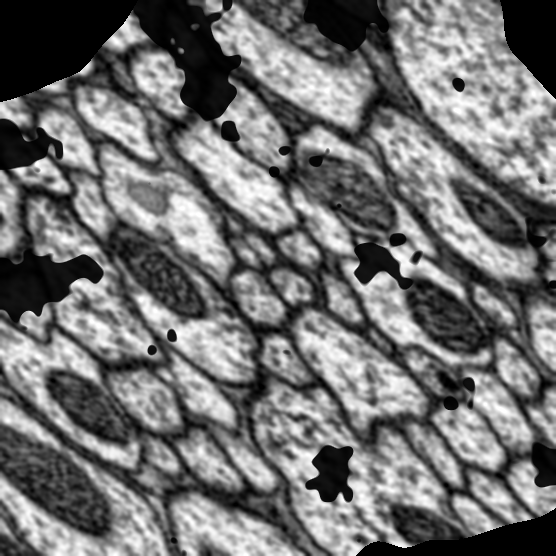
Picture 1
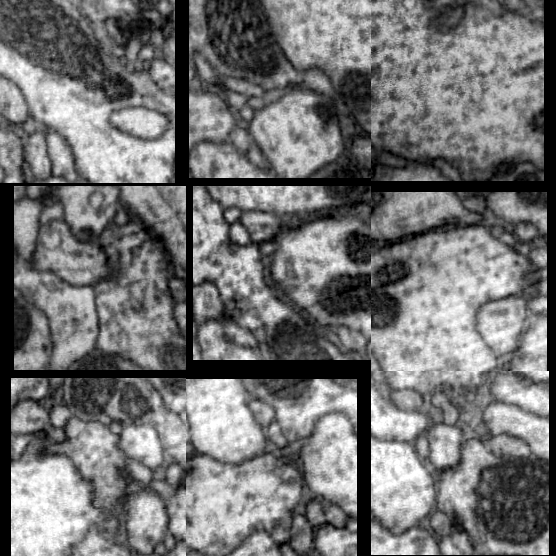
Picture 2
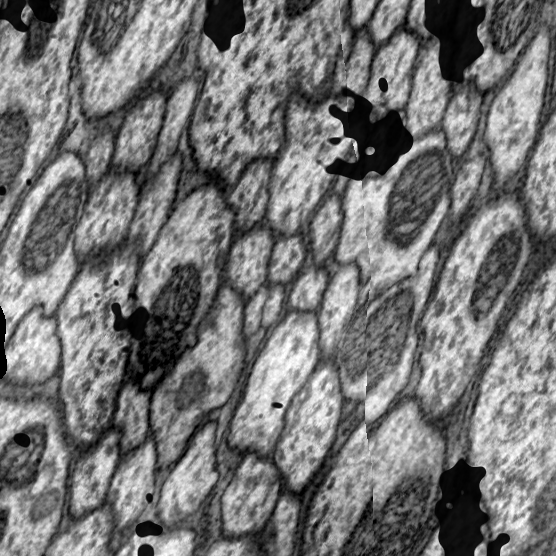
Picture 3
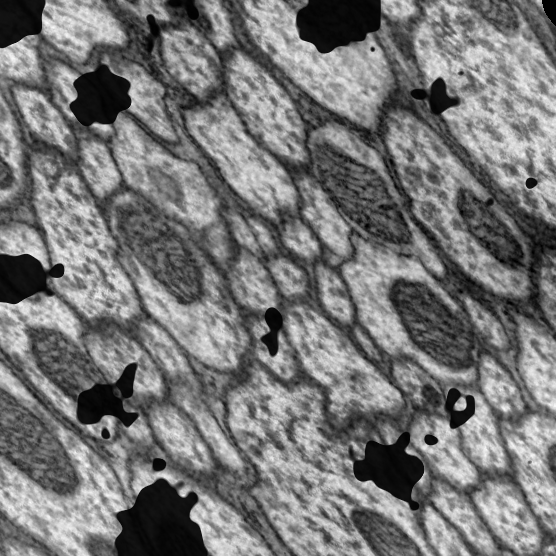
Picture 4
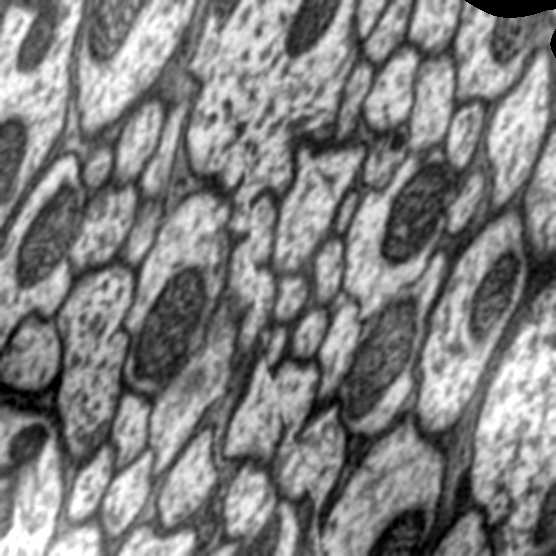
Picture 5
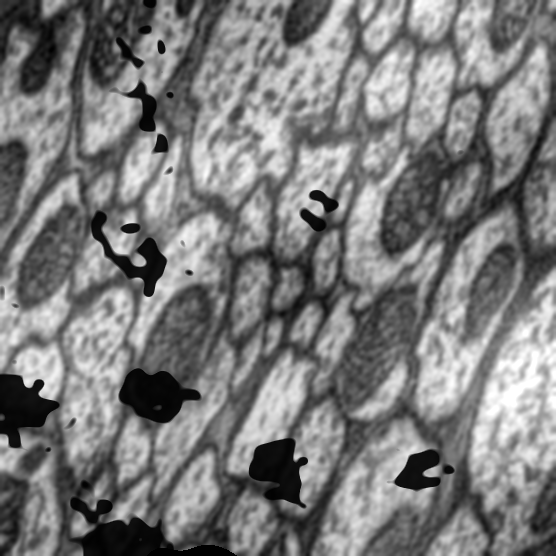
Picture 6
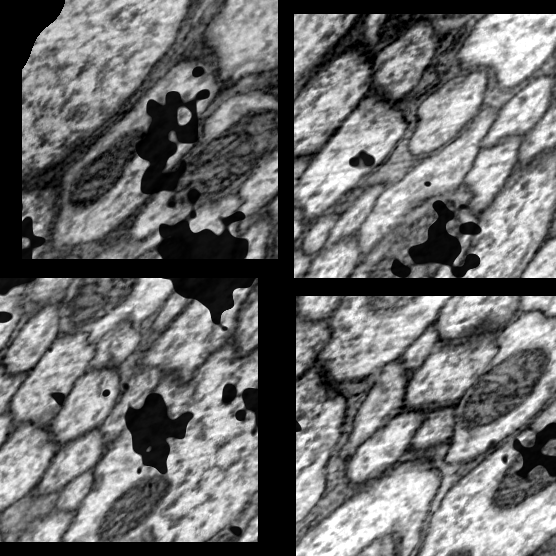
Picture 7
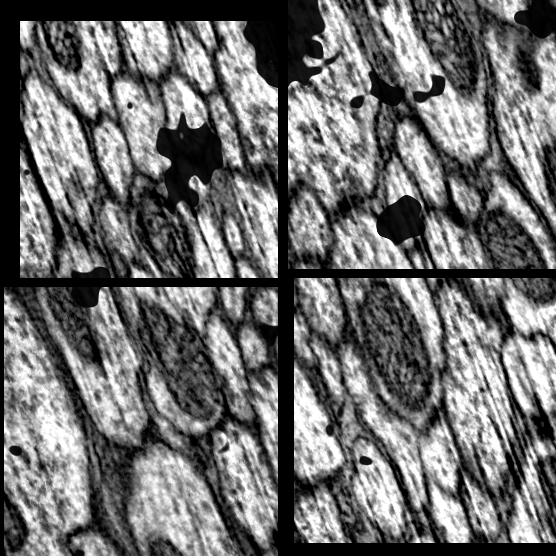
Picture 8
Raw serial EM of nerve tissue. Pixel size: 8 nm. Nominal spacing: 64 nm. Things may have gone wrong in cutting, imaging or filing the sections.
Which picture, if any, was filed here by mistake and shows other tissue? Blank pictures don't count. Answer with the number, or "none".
2

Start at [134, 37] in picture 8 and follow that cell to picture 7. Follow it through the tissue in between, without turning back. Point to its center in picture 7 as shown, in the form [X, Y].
[20, 465]

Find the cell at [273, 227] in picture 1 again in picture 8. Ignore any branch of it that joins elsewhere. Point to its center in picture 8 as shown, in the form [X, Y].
[307, 431]

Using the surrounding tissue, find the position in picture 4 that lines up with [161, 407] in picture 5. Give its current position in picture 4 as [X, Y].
[129, 169]

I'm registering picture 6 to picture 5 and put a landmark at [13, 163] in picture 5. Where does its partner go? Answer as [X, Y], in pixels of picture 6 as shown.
[15, 179]

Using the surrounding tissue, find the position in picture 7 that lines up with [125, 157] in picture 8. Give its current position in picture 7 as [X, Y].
[46, 339]

